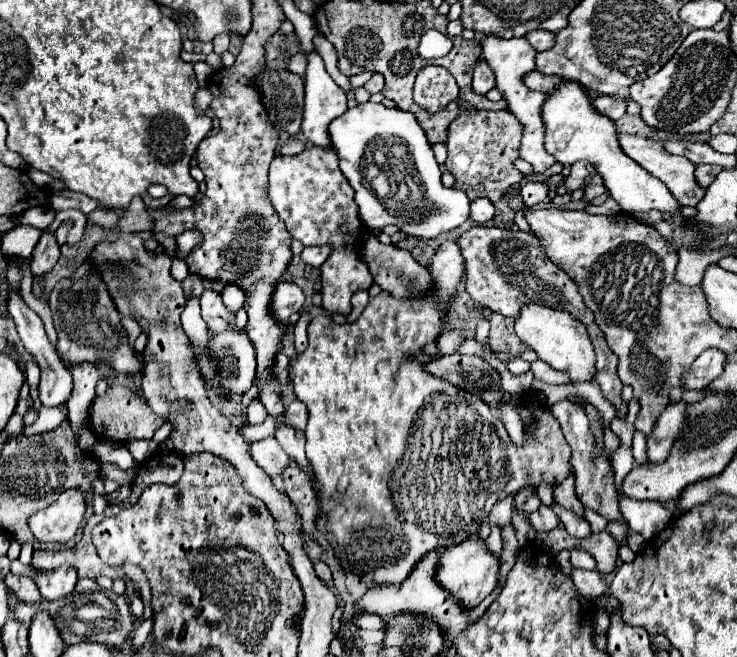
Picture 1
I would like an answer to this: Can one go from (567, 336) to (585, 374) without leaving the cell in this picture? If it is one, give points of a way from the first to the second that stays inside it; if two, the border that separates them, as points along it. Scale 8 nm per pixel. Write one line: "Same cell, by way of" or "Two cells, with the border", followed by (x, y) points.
Same cell, by way of (575, 356)

